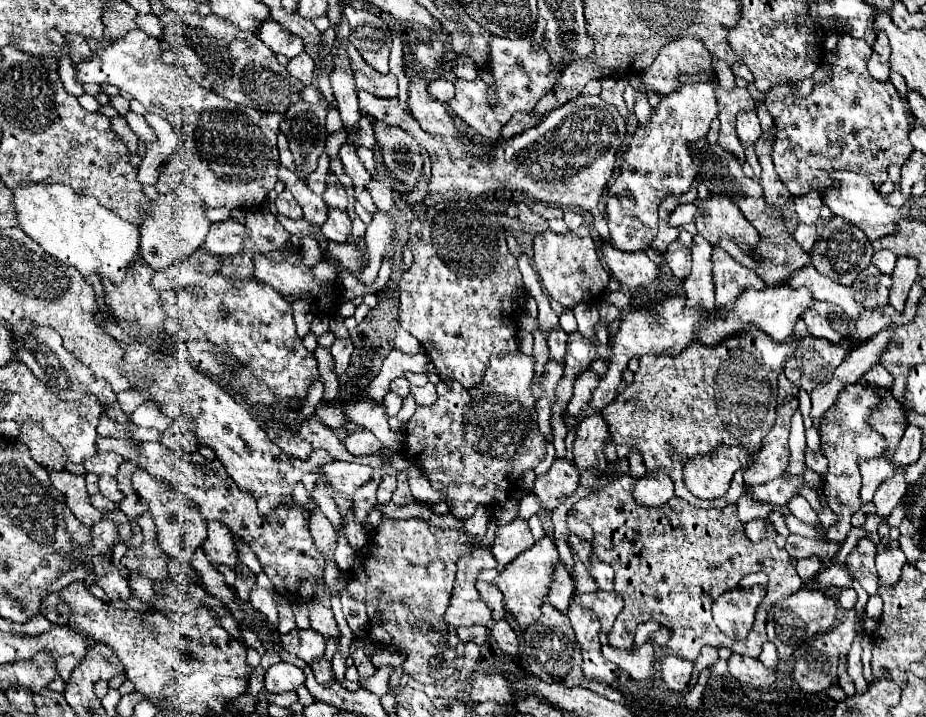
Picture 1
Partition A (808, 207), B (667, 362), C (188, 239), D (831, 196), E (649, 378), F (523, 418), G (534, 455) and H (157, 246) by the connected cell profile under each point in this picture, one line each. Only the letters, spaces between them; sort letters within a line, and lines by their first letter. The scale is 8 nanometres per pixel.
A
B E
C H
D
F G

